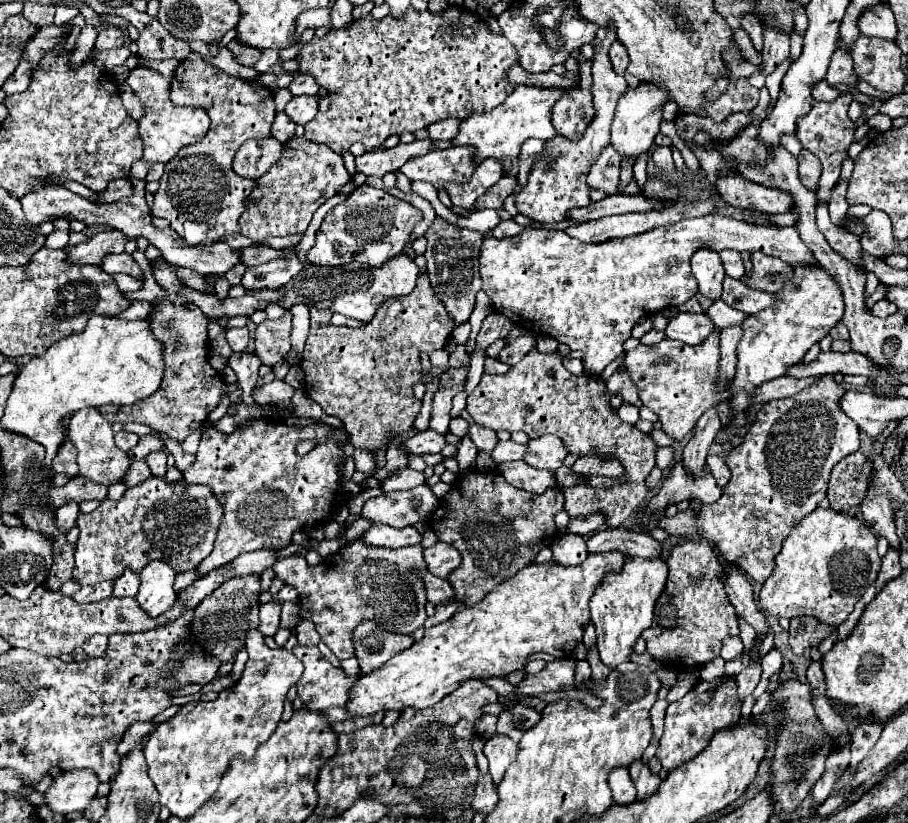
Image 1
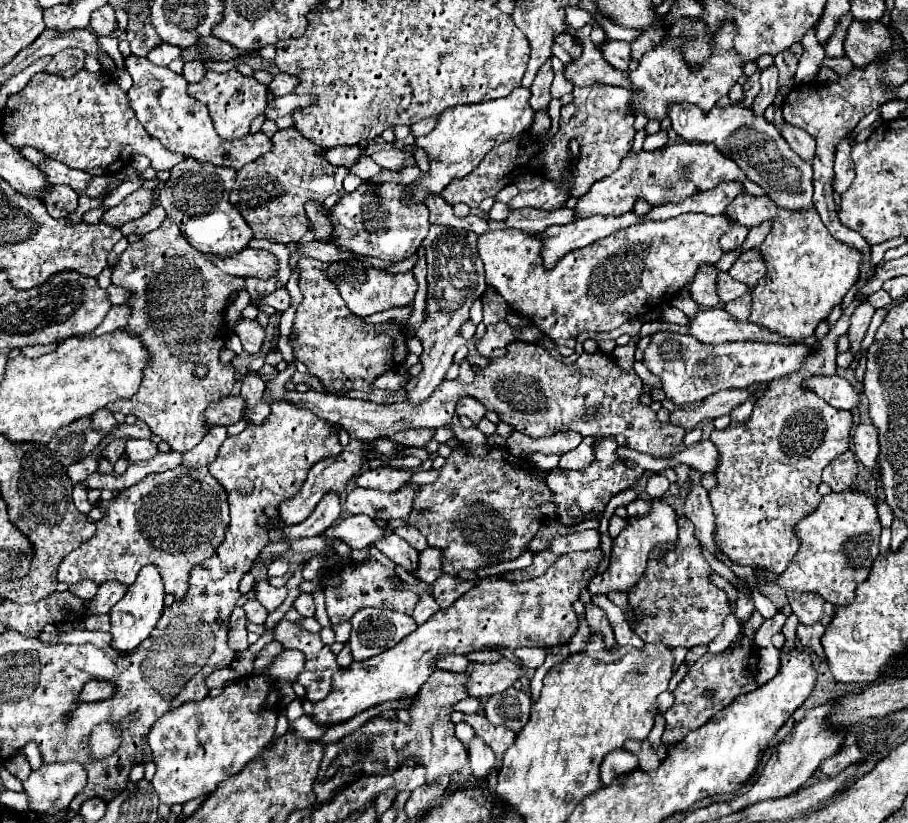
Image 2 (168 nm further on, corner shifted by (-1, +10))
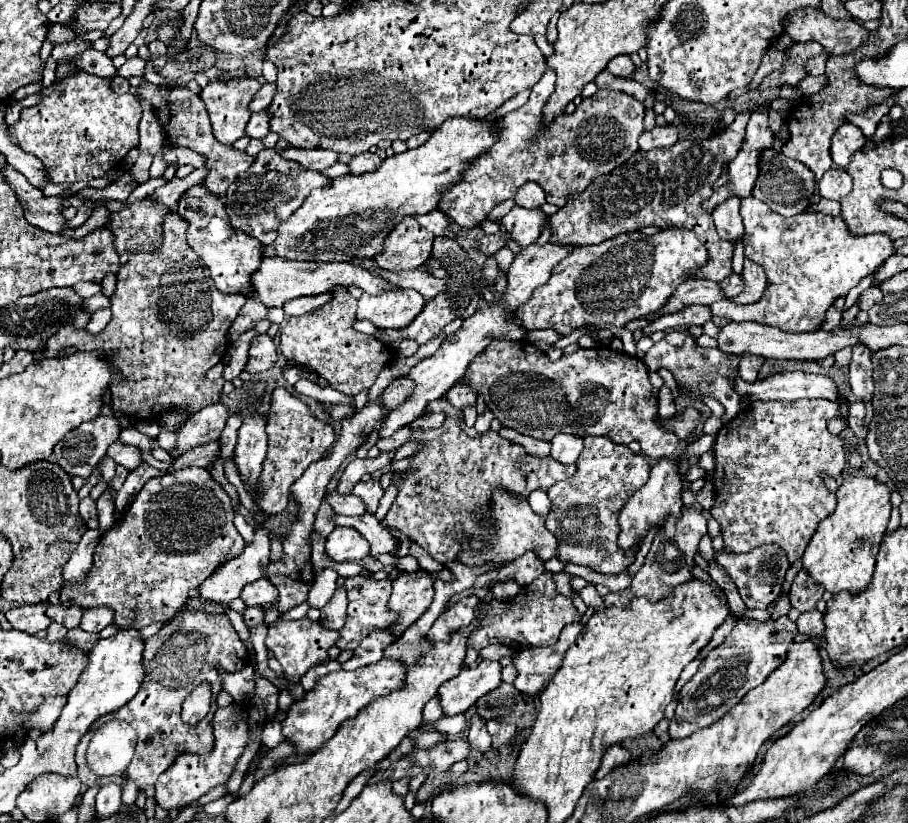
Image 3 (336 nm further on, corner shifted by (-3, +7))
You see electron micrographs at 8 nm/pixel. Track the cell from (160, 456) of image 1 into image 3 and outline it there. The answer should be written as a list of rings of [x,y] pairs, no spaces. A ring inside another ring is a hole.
[[[114,441],[110,447],[108,447],[108,457],[112,457],[116,463],[124,465],[128,471],[140,467],[144,461],[142,461],[142,451],[138,447],[132,447],[132,445],[126,445],[126,443],[120,443],[120,441]]]

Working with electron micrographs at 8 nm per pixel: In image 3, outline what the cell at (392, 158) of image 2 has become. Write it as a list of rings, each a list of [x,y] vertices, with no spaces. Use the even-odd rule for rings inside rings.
[[[362,153],[362,155],[356,155],[348,163],[348,167],[350,167],[350,173],[358,175],[358,173],[368,173],[368,171],[378,169],[380,163],[382,163],[382,159],[376,153]]]

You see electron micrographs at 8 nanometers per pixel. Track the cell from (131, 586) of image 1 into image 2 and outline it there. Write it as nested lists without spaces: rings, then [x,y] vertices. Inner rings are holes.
[[[108,582],[108,584],[102,584],[98,588],[98,594],[92,598],[92,602],[88,602],[88,614],[108,614],[110,608],[124,596],[126,592],[126,586],[120,584],[120,582]]]

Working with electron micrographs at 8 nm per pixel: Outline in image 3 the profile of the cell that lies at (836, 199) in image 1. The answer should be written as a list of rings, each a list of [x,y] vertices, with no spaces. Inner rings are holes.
[[[844,123],[842,127],[838,127],[838,131],[834,133],[834,139],[832,139],[832,147],[830,147],[830,155],[832,155],[834,163],[838,165],[838,169],[848,169],[852,155],[864,143],[866,143],[866,137],[856,125]]]

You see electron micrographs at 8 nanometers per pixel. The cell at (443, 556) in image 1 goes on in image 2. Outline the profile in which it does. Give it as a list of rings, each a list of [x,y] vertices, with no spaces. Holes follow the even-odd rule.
[[[426,548],[426,550],[422,550],[420,556],[418,556],[418,566],[412,572],[414,578],[422,580],[428,586],[434,584],[434,580],[442,572],[440,558],[442,558],[442,550],[438,550],[438,548]]]

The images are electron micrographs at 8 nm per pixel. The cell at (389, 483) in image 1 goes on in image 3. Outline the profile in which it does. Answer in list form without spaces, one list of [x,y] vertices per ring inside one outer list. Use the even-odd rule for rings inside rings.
[[[370,479],[370,481],[366,481],[366,483],[364,483],[364,481],[356,483],[356,487],[352,489],[352,493],[364,499],[364,503],[370,507],[370,513],[376,513],[376,509],[378,509],[378,501],[382,499],[384,489],[382,489],[380,481]]]

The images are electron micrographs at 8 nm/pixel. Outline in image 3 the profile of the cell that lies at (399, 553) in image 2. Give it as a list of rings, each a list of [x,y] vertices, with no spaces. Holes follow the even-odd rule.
[[[370,513],[360,515],[360,517],[336,515],[336,525],[348,525],[348,527],[354,527],[356,531],[360,531],[362,537],[366,537],[366,541],[370,543],[370,557],[374,557],[374,559],[378,559],[378,555],[382,555],[382,553],[396,553],[398,551],[400,543]]]

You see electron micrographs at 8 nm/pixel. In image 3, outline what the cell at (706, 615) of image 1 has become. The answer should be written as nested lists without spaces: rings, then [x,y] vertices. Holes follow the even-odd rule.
[[[696,503],[692,507],[682,507],[682,519],[668,519],[668,523],[656,533],[652,547],[646,555],[644,565],[640,567],[640,571],[632,577],[632,583],[628,589],[620,591],[620,593],[608,593],[604,597],[606,607],[628,607],[632,603],[632,599],[636,597],[646,597],[650,603],[662,601],[670,595],[674,595],[674,587],[694,579],[690,569],[694,567],[694,555],[698,553],[698,541],[706,535],[706,519],[700,513],[702,507]]]

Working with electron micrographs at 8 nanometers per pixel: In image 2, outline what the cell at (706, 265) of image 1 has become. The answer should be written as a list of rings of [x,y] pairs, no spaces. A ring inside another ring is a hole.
[[[704,264],[698,268],[696,278],[690,286],[690,296],[698,306],[702,306],[702,308],[718,306],[720,298],[716,292],[716,276],[718,276],[718,270],[712,264]]]

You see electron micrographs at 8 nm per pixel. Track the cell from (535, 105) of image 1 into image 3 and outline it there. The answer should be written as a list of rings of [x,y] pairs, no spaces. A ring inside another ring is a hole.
[[[450,117],[438,127],[430,139],[416,147],[408,149],[404,153],[386,157],[380,169],[372,173],[362,175],[344,175],[336,177],[334,183],[326,189],[312,191],[306,197],[306,203],[286,221],[282,223],[278,239],[272,245],[266,245],[262,249],[264,257],[284,257],[294,261],[350,261],[354,257],[374,257],[378,251],[382,251],[382,241],[394,229],[396,223],[400,223],[406,215],[424,215],[438,207],[442,195],[458,181],[462,181],[464,171],[488,149],[492,149],[494,143],[498,143],[502,129],[496,121],[480,121],[480,119],[464,119],[464,117]]]

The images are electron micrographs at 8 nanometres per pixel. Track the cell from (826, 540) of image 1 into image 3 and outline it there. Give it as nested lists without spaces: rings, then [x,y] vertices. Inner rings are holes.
[[[846,477],[836,491],[836,499],[836,511],[820,521],[804,551],[802,569],[828,593],[862,591],[870,585],[876,555],[890,519],[890,489],[870,477]]]

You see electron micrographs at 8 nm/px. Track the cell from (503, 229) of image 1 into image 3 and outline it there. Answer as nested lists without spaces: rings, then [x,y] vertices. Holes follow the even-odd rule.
[[[434,209],[426,215],[418,215],[416,219],[424,229],[428,229],[434,235],[442,235],[450,227],[450,217],[446,217],[440,209]]]

